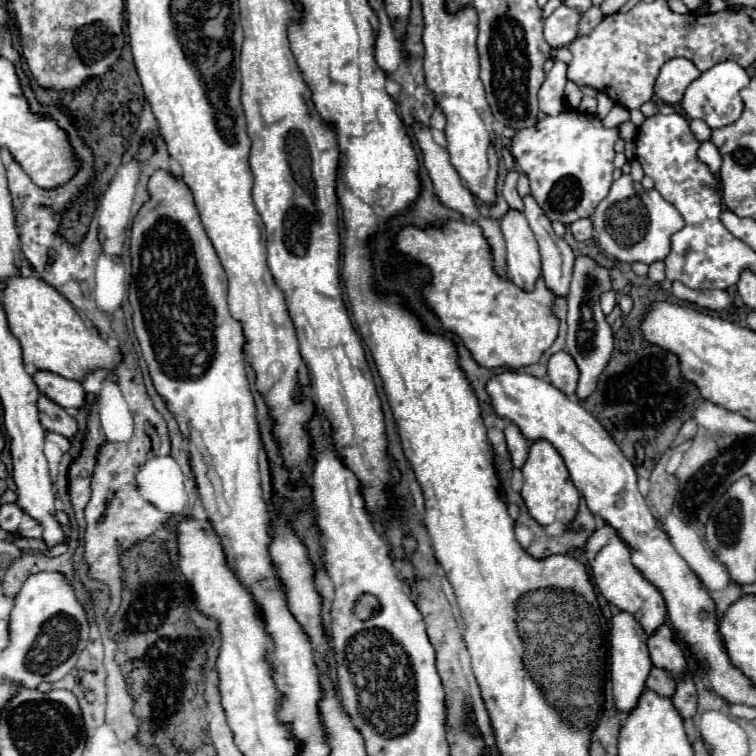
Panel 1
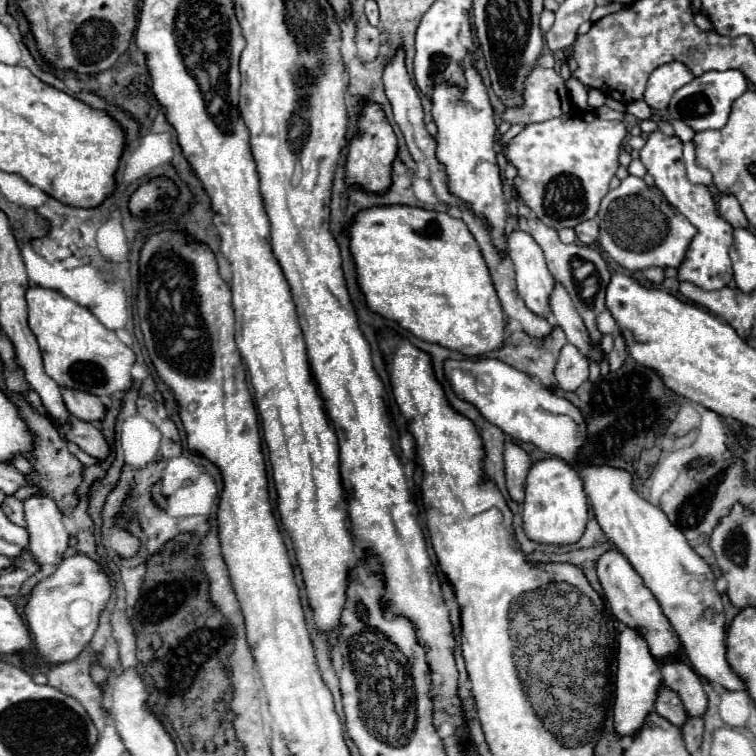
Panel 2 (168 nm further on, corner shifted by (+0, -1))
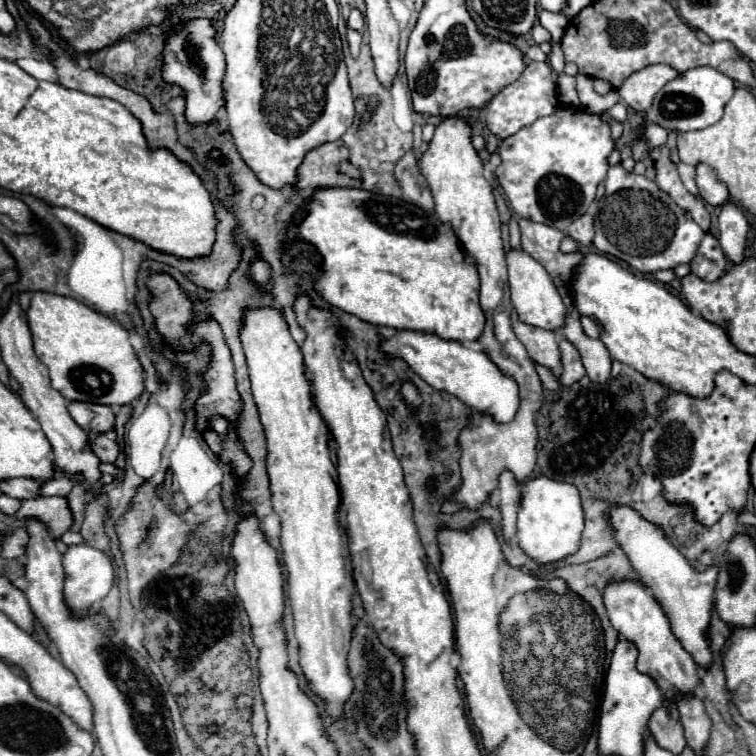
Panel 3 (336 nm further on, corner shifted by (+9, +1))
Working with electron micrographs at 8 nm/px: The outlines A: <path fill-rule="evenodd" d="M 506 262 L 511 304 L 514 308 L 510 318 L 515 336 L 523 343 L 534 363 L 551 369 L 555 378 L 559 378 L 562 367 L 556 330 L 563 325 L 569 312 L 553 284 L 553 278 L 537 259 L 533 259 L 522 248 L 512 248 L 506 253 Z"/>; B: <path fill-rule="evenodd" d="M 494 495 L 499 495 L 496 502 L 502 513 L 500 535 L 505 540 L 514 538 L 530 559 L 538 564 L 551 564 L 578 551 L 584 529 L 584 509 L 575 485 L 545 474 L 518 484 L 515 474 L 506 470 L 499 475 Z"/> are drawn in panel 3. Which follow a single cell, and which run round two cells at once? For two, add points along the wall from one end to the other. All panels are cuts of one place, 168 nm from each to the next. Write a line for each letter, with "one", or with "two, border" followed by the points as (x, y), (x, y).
A: two, border (514, 309), (518, 317), (526, 324), (533, 324), (555, 332)
B: two, border (520, 484), (519, 491), (521, 495), (515, 522), (515, 538)

